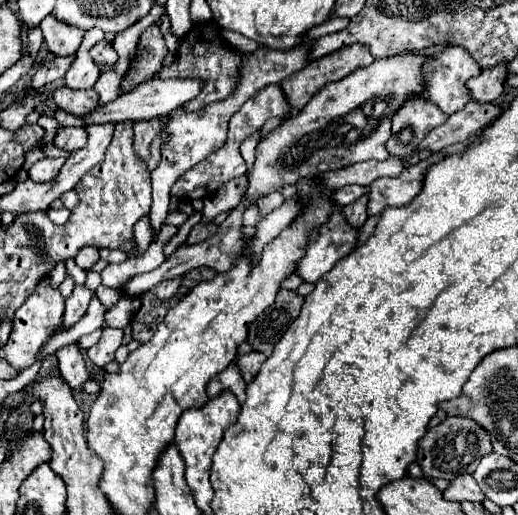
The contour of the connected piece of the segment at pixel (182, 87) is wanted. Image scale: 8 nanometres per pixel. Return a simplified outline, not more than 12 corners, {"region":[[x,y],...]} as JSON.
{"region":[[154,77],[82,115],[84,125],[146,121],[200,93],[198,79]]}

